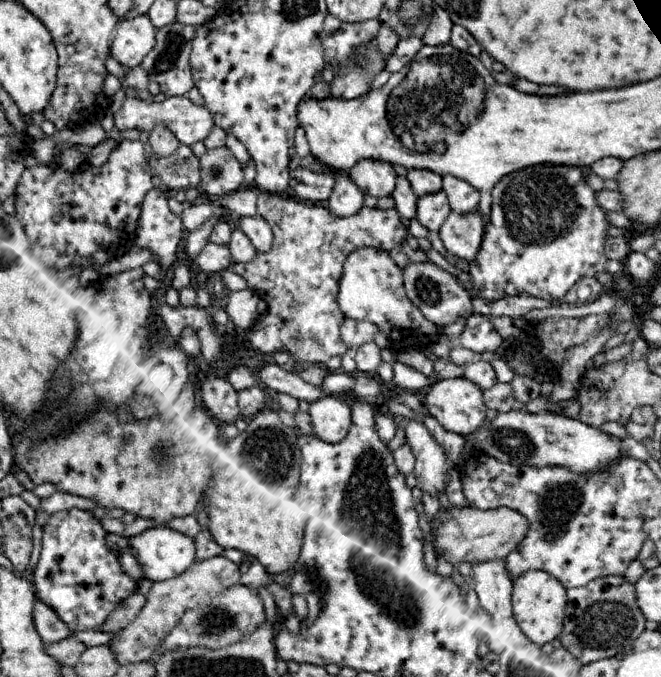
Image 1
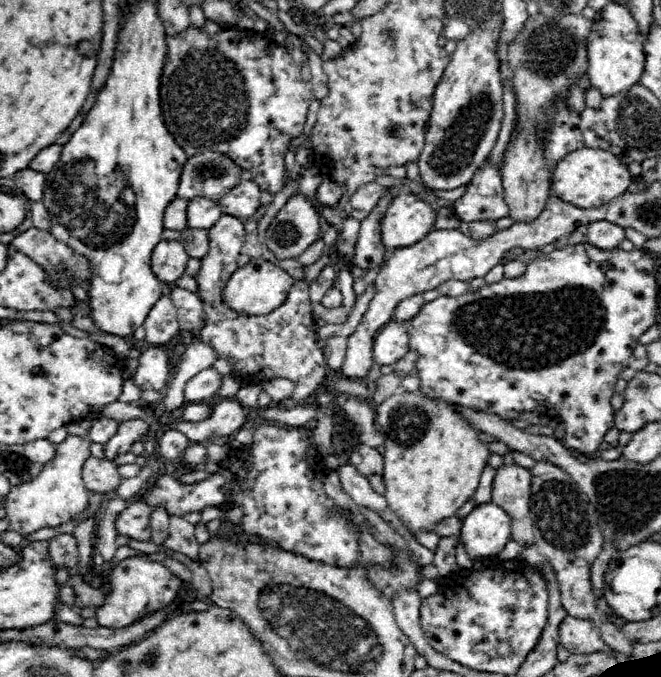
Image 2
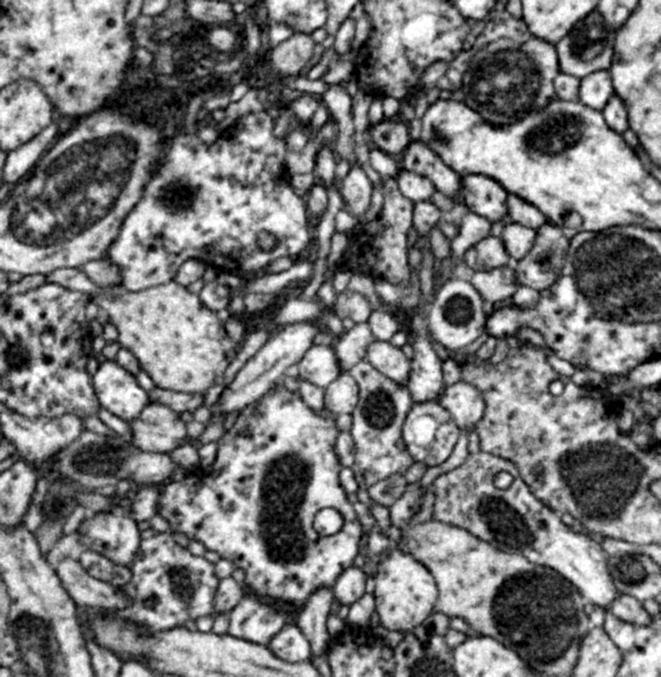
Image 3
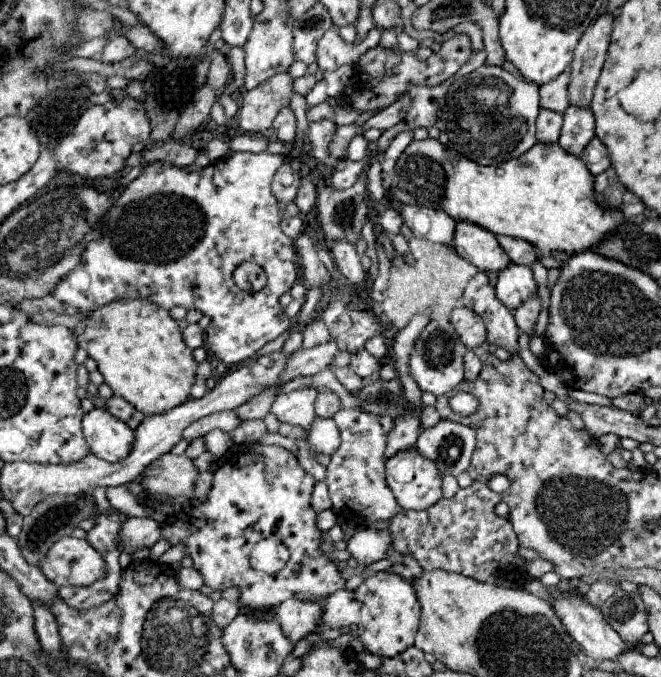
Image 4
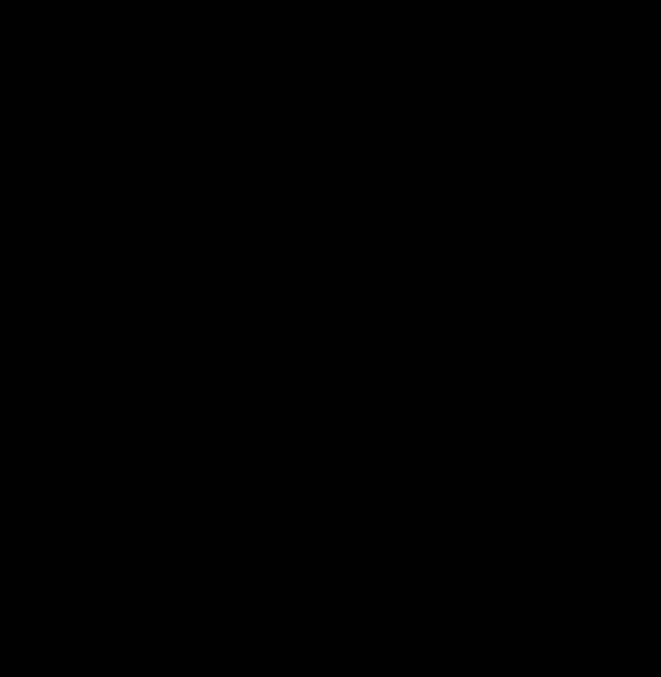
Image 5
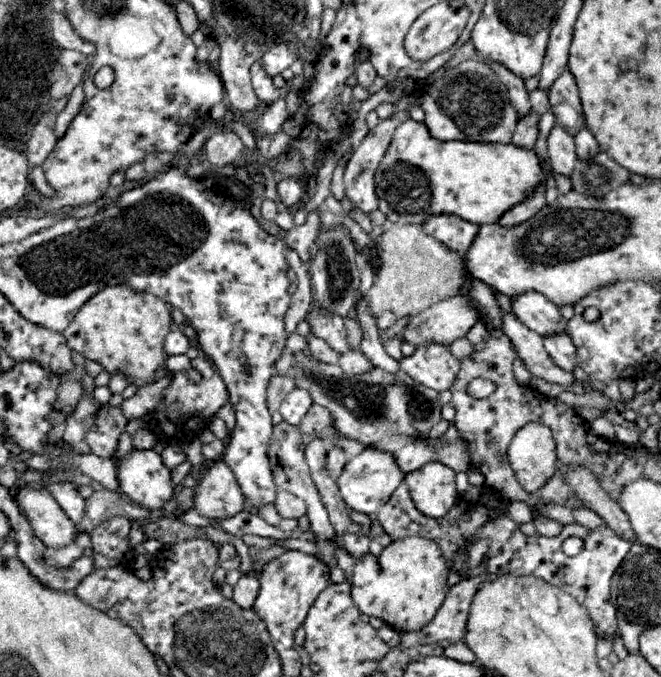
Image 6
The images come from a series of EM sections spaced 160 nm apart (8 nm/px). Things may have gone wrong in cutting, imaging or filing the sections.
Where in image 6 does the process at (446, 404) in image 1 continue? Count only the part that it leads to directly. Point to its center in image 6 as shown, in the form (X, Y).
(434, 491)

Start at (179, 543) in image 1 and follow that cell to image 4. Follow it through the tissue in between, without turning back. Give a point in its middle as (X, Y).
(110, 439)

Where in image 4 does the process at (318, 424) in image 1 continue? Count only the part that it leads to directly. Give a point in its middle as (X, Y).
(298, 408)

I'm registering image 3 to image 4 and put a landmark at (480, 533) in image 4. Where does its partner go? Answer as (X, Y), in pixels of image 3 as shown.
(496, 499)

